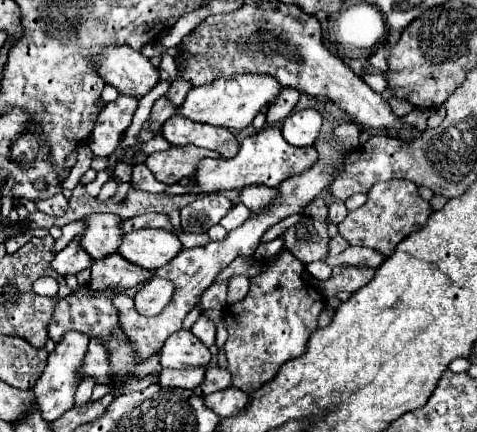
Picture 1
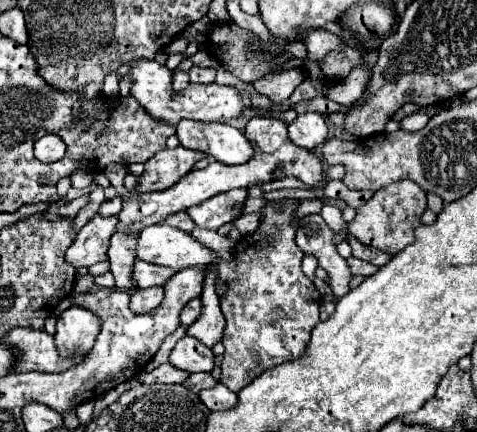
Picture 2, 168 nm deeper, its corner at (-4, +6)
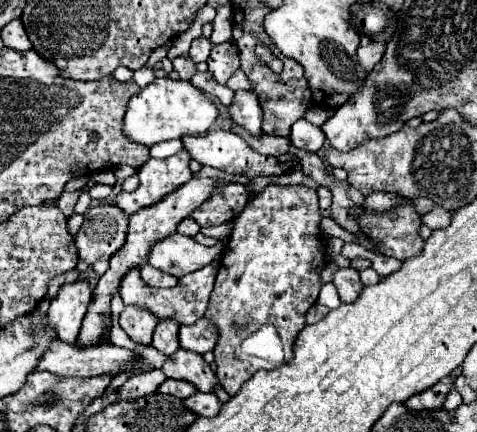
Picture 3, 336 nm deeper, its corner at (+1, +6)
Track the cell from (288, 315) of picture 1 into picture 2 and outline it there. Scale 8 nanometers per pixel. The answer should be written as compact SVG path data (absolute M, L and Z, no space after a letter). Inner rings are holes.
M269 201L265 209L261 209L261 225L255 233L243 235L233 251L233 259L237 261L237 279L227 283L227 291L221 295L221 311L227 319L223 345L223 365L221 365L221 383L229 387L229 391L239 393L243 387L247 387L255 377L259 377L265 369L271 369L283 361L299 359L309 343L311 329L319 323L319 303L321 295L313 281L305 277L301 271L301 259L305 257L301 249L295 243L295 211L299 209L301 201L281 201L273 203Z

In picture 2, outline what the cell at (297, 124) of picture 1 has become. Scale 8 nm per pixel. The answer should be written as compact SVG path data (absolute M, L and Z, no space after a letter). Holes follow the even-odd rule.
M311 111L297 115L297 119L291 121L287 127L289 127L289 139L303 149L315 149L327 139L329 133L325 117L321 113Z

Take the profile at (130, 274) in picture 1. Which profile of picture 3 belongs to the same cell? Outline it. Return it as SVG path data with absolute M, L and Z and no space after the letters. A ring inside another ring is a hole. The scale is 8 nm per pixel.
M142 265L142 281L146 283L146 285L150 285L150 287L174 287L176 285L176 277L174 275L168 275L168 273L164 273L164 271L158 271L156 267L152 267L152 265Z

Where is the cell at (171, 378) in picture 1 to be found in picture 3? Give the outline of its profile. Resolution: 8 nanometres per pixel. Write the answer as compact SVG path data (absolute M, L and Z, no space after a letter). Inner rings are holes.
M152 369L152 371L146 371L146 373L136 373L136 375L128 377L128 381L120 387L118 395L120 397L128 397L128 399L144 397L144 393L154 393L164 381L166 381L166 377L164 377L162 369Z

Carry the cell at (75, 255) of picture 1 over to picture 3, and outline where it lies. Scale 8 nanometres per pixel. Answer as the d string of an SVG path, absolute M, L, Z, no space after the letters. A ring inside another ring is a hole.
M114 205L90 207L84 213L84 223L82 223L78 235L74 237L76 249L78 249L78 259L82 259L88 265L92 265L96 261L108 261L112 257L112 253L116 253L116 249L120 249L120 245L124 243L126 227L128 227L128 215L120 213L120 209L114 209Z

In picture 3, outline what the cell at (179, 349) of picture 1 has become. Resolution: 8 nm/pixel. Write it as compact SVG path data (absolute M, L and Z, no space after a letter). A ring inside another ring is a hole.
M182 347L166 357L162 371L170 379L190 381L192 385L196 385L198 391L214 391L214 385L218 383L214 371L204 361L204 357Z

